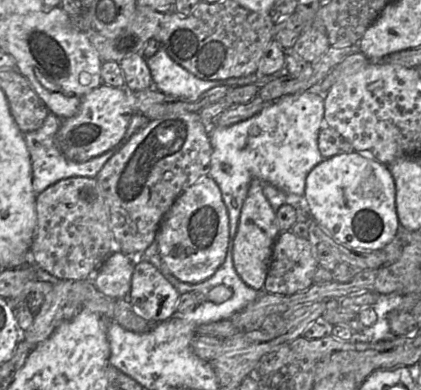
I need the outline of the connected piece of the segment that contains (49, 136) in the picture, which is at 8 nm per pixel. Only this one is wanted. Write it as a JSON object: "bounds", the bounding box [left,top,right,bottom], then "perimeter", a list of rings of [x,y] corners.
{"bounds":[24,113,150,195],"perimeter":[[[49,113],[43,125],[35,131],[24,134],[24,139],[28,148],[28,152],[32,165],[32,185],[36,195],[42,193],[51,185],[57,183],[62,179],[69,177],[89,177],[94,178],[101,171],[107,161],[112,158],[128,141],[131,137],[143,128],[150,120],[140,114],[136,113],[128,126],[124,138],[112,149],[108,150],[102,155],[91,158],[85,162],[76,162],[65,157],[59,150],[56,143],[56,134],[62,124],[62,119],[53,113]]]}

